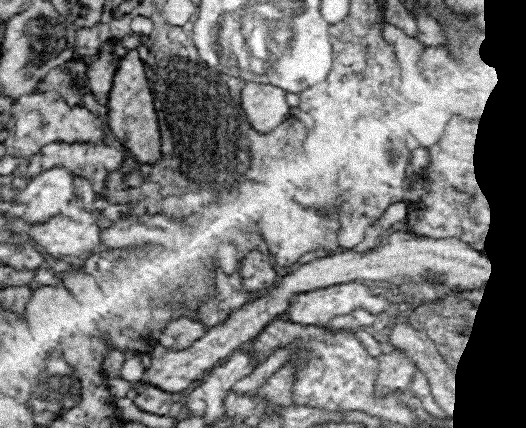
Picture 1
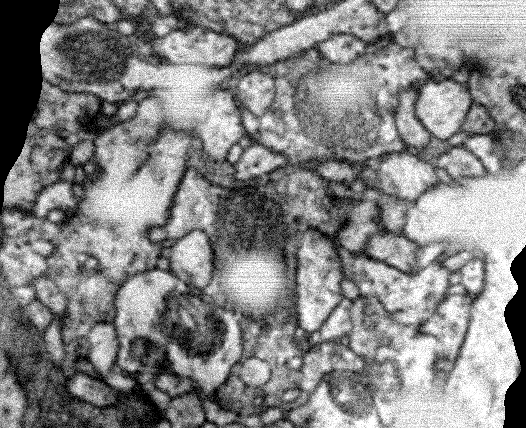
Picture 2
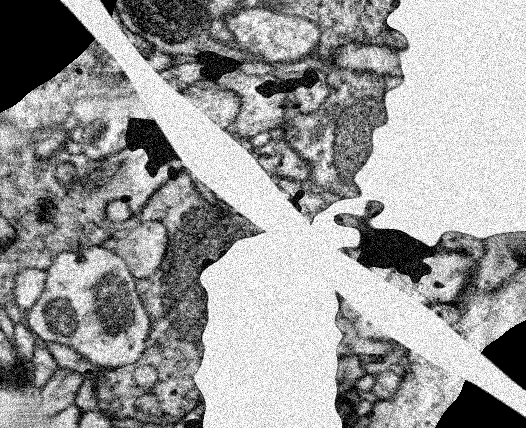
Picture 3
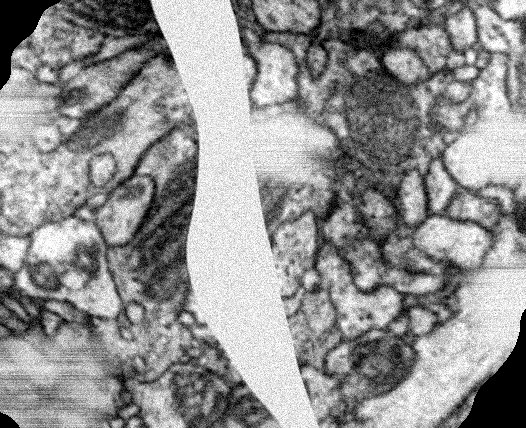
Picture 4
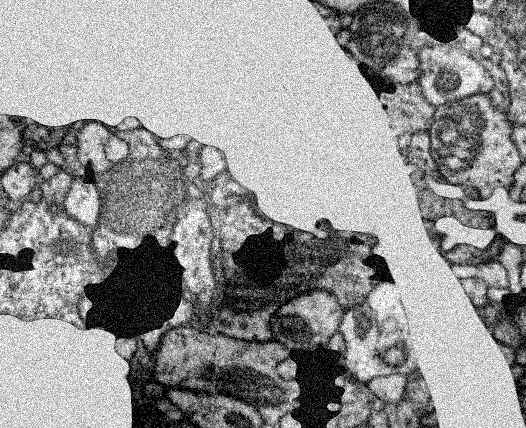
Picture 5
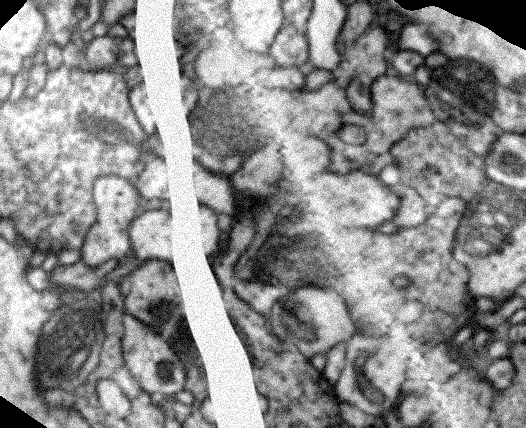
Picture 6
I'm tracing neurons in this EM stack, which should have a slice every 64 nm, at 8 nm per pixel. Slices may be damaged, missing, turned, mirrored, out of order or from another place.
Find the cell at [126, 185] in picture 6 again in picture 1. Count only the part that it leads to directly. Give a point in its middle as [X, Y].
[317, 307]

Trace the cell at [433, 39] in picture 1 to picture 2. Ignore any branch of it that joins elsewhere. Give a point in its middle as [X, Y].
[24, 295]

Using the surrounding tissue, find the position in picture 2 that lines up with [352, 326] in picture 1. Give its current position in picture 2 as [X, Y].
[173, 21]

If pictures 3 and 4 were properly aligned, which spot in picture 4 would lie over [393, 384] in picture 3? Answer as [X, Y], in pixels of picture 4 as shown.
[435, 325]

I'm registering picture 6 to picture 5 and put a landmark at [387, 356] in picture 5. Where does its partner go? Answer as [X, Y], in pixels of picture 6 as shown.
[372, 393]

